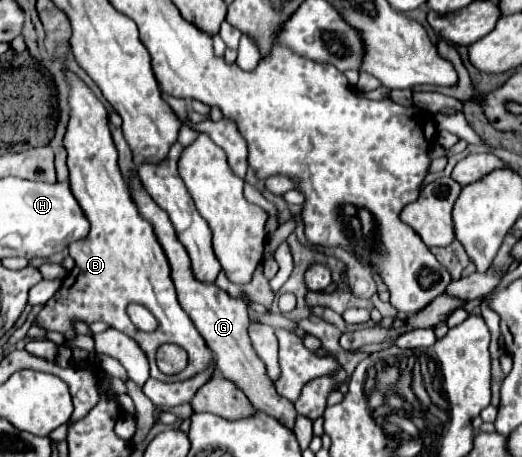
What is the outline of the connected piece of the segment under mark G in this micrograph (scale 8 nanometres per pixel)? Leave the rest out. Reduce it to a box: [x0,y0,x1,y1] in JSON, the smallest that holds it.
[133,177,297,427]

